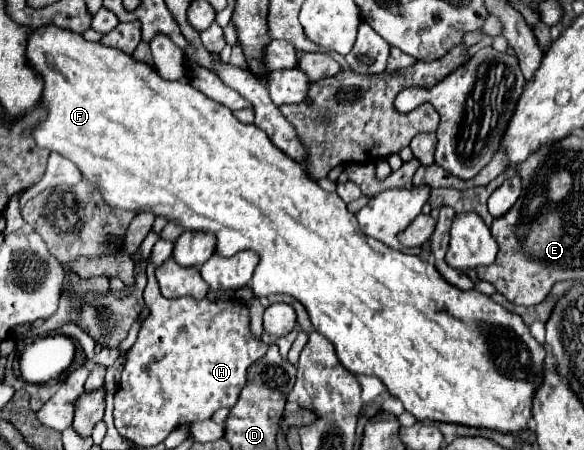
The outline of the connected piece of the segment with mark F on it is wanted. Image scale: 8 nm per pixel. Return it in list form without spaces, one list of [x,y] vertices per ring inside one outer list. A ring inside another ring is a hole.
[[[47,29],[33,31],[29,35],[29,45],[27,45],[27,57],[31,67],[43,75],[45,79],[45,91],[39,107],[47,109],[47,121],[43,121],[35,131],[33,137],[39,147],[55,151],[63,157],[69,157],[79,171],[83,173],[85,179],[95,183],[99,191],[103,193],[103,199],[111,207],[119,209],[129,209],[135,213],[141,211],[151,211],[155,215],[165,215],[169,221],[179,221],[187,231],[189,229],[201,229],[201,231],[211,231],[217,237],[217,253],[223,257],[231,257],[237,251],[243,249],[253,249],[259,253],[261,261],[253,273],[251,279],[251,289],[255,297],[267,297],[271,293],[287,293],[293,295],[303,303],[307,309],[311,323],[315,331],[319,331],[323,337],[327,337],[337,351],[337,357],[341,365],[351,371],[353,375],[373,375],[383,381],[387,391],[397,397],[405,411],[409,411],[417,421],[439,421],[439,423],[455,423],[455,425],[467,425],[467,427],[483,427],[491,431],[501,431],[501,433],[519,433],[529,429],[529,419],[531,419],[531,403],[535,397],[535,391],[539,389],[543,381],[543,371],[545,371],[545,357],[547,351],[541,343],[537,343],[529,327],[523,323],[523,319],[515,313],[509,313],[501,305],[497,305],[491,297],[479,293],[479,291],[463,291],[447,283],[437,267],[431,261],[423,261],[417,255],[387,249],[387,245],[369,239],[363,235],[359,229],[359,223],[353,213],[347,211],[345,201],[337,193],[327,193],[323,191],[307,173],[301,169],[301,165],[293,159],[289,159],[283,151],[275,149],[271,145],[267,133],[255,125],[243,125],[239,123],[231,109],[205,97],[201,91],[197,91],[189,81],[165,81],[161,79],[153,67],[135,61],[133,57],[127,57],[125,53],[119,53],[117,49],[107,49],[99,43],[89,43],[85,41],[79,33],[71,33],[69,29]]]

